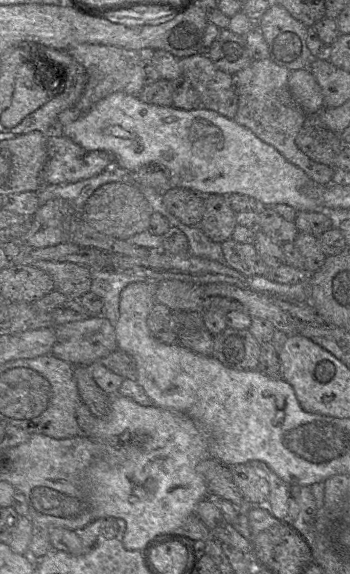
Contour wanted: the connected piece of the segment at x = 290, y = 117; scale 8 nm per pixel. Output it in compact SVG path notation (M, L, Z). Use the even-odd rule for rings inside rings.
M271 59L253 60L246 68L233 75L238 96L238 110L233 118L249 128L262 141L274 146L289 162L301 168L319 186L332 183L334 167L315 162L296 145L296 137L307 114L293 99L289 86L291 71Z

